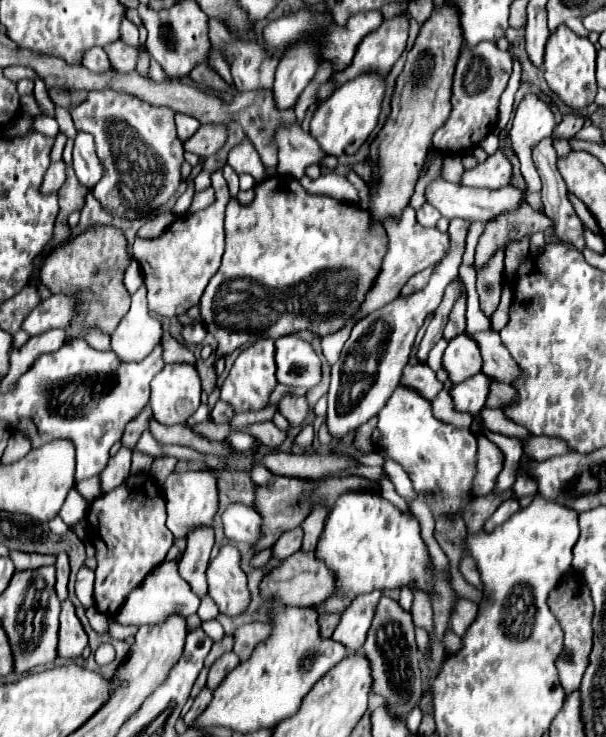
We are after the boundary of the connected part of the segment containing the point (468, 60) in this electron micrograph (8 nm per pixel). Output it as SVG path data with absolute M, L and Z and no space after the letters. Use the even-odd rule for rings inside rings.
M480 42L476 46L466 46L460 52L454 88L452 88L452 112L442 128L436 130L432 146L440 152L462 152L472 150L480 140L490 134L498 120L498 100L504 92L512 74L512 56L502 52L496 42Z

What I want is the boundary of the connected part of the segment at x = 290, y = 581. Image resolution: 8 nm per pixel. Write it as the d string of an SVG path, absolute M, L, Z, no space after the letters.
M296 552L292 558L284 560L276 570L266 574L260 584L262 596L274 596L284 606L318 606L332 596L336 590L336 576L334 572L316 558L314 552Z

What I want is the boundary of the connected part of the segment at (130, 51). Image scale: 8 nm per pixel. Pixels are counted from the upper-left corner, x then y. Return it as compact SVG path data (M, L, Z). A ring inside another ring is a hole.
M116 40L112 44L106 44L104 46L104 52L108 54L108 60L110 60L110 66L118 72L132 72L136 68L136 56L138 56L138 50L124 44L122 40Z

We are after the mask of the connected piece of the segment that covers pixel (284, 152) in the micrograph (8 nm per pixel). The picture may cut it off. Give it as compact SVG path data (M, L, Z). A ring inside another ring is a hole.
M296 124L280 132L280 174L300 180L304 170L312 164L320 164L324 156L318 142Z

